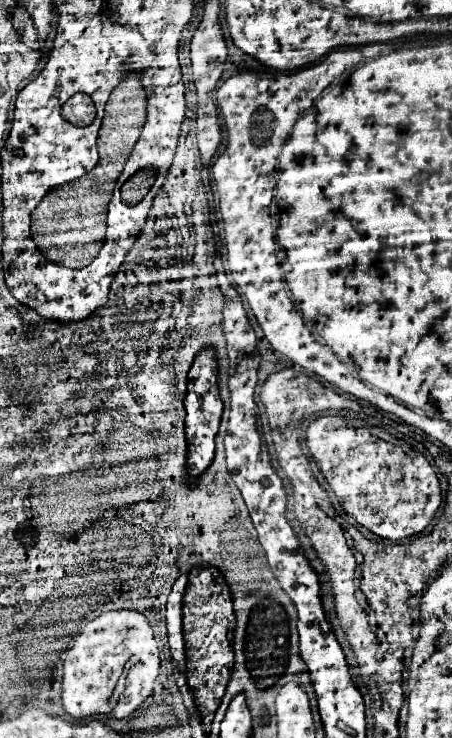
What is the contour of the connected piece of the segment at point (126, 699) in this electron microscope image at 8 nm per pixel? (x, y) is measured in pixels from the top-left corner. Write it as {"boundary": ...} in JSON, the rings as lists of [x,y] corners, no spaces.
{"boundary":[[[106,611],[88,621],[64,659],[62,699],[64,709],[82,719],[96,713],[110,717],[128,717],[152,693],[160,671],[160,649],[152,625],[138,611]]]}

